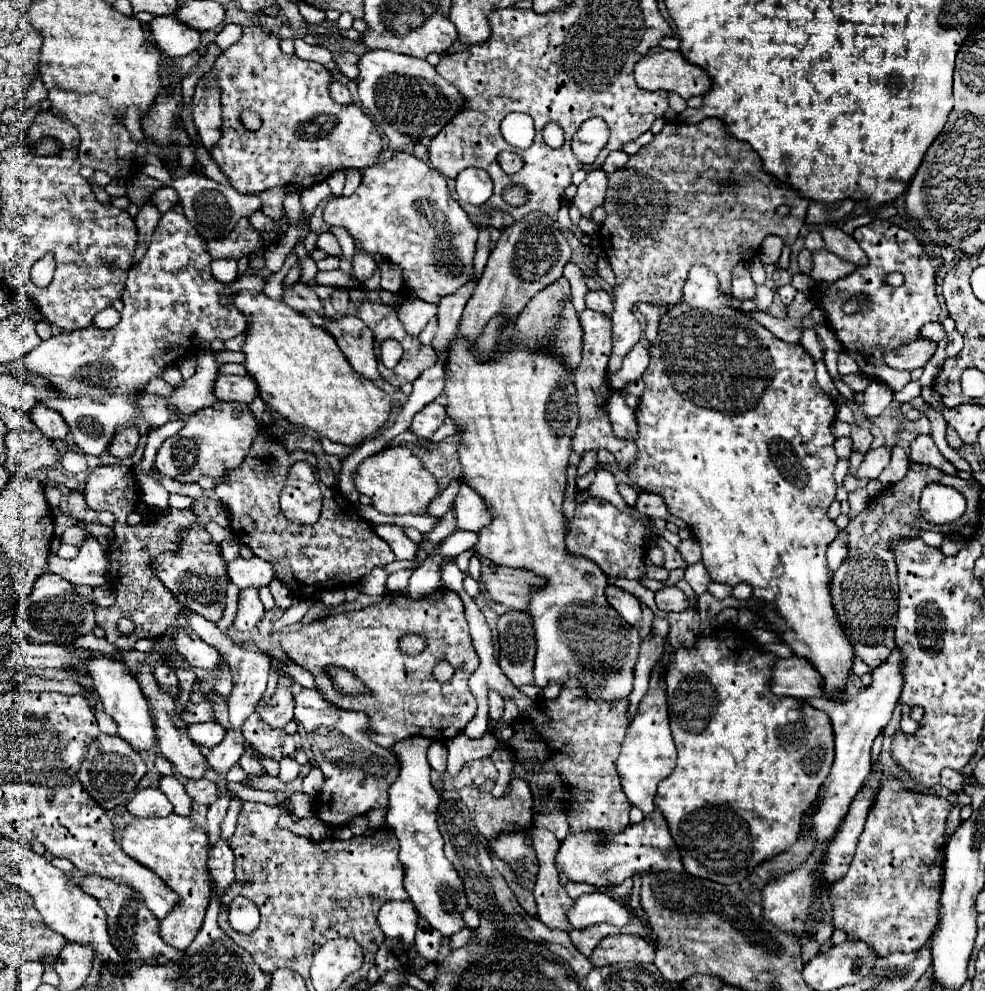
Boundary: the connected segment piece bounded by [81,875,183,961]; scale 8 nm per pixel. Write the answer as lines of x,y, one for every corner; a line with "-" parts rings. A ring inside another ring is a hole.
97,875
83,877
81,879
81,889
85,889
85,893
97,897
99,905
105,909
111,943
115,945
117,953
123,959
141,961
141,959
149,959
151,955
167,955
169,961
181,961
183,951
169,947
161,939
161,935
159,935
159,919
147,909
145,901
137,895
137,891
129,889
127,885
117,885
117,883
109,881
109,879
103,879
103,877
97,877

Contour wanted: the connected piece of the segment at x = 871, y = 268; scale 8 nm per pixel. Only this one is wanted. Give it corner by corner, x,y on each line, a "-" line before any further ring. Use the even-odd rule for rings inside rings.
875,219
869,225
857,227
853,233
861,249
867,253
869,263
857,267
853,273
833,283
815,283
807,293
811,295
815,305
825,313
825,323
837,335
839,343
843,345
843,351
857,361
859,371
865,373
869,379
883,381
893,391
901,391
911,381
911,371
889,367
885,363
885,353
899,349
909,341
915,341
925,323
939,319
941,307
935,293
935,279
939,269
943,267
943,259
939,255
933,255
929,251
929,245
917,241
911,231
891,221
-
893,271
903,273
905,283
901,287
891,287
885,283
885,279
-
861,293
869,295
869,305
863,311
857,311
855,315
845,315
841,311
845,299
851,299

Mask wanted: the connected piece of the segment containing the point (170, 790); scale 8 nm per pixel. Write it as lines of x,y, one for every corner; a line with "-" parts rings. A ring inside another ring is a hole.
167,775
167,777
161,777
159,779
159,789
169,797
169,801
173,803
175,811
179,815
189,815
191,813
191,799
189,795
185,793
183,785
177,783
175,775

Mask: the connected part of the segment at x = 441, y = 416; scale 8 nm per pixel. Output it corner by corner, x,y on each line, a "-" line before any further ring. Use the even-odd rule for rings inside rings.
437,401
425,405
415,417
413,417
413,423
411,423
411,433
415,433
417,437
421,439
431,439
435,435
435,431
443,425
445,421
445,407

